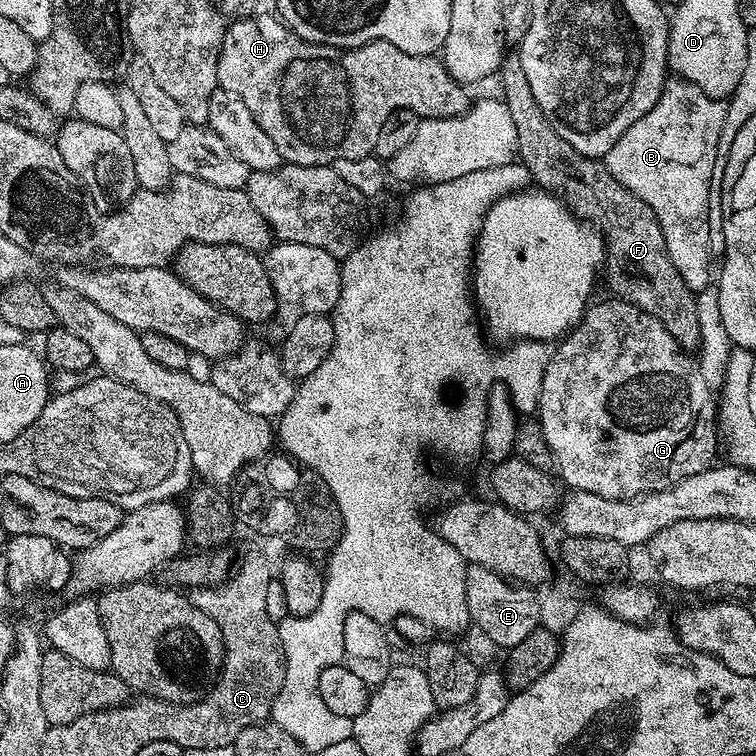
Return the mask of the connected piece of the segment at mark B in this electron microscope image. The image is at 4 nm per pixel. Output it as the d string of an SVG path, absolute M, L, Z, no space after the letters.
M672 78L664 85L664 92L658 102L645 116L638 118L602 159L604 165L658 218L658 226L662 226L662 238L666 238L666 250L670 254L670 262L682 274L682 282L690 286L694 293L703 293L702 290L714 280L714 264L712 268L712 252L708 247L712 244L712 216L714 220L714 191L711 188L711 175L714 171L714 160L717 157L718 142L722 134L722 126L726 122L728 105L725 101L715 100L706 95L698 86L688 80Z

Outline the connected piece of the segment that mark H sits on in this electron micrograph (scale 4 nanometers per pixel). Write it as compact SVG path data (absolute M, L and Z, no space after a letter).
M260 12L257 16L244 14L232 21L232 25L229 26L226 38L220 47L216 83L223 91L238 94L238 98L242 98L242 102L246 102L250 114L254 114L254 122L258 122L258 126L262 126L262 130L266 130L266 135L274 142L274 146L278 146L278 154L284 164L297 164L298 166L326 164L332 166L342 158L371 156L374 153L374 142L378 142L378 133L382 130L382 122L386 122L386 118L390 118L390 114L394 114L398 110L410 110L425 120L441 120L451 116L461 116L470 107L469 89L460 81L454 79L448 73L448 69L445 68L443 59L437 58L435 55L406 54L406 50L398 50L398 46L394 46L385 40L375 40L357 48L349 48L347 51L343 48L331 48L325 44L312 44L309 40L303 40L297 32L292 31L280 19L279 15L269 12Z

